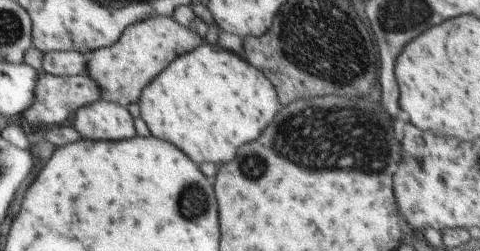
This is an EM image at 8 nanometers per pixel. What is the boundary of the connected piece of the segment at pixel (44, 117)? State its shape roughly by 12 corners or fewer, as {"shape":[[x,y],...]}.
{"shape":[[84,71],[42,73],[34,103],[16,119],[34,130],[70,122],[80,107],[100,100]]}

